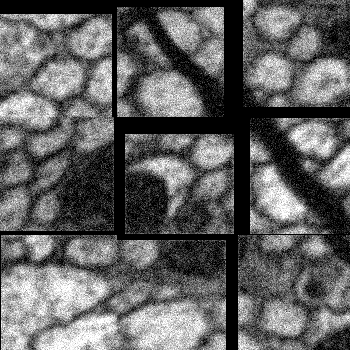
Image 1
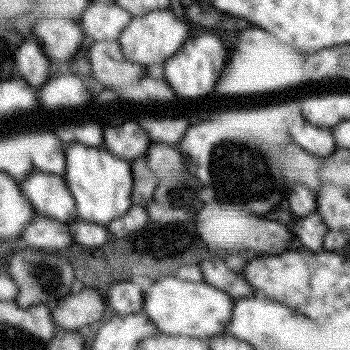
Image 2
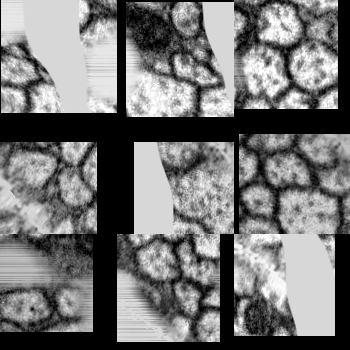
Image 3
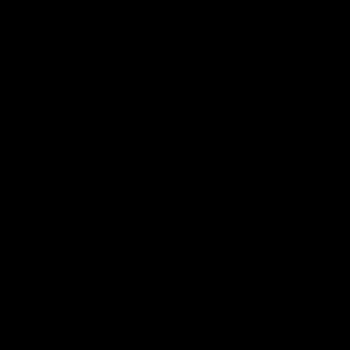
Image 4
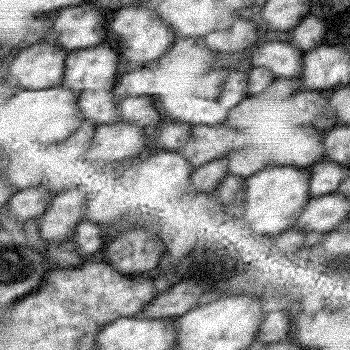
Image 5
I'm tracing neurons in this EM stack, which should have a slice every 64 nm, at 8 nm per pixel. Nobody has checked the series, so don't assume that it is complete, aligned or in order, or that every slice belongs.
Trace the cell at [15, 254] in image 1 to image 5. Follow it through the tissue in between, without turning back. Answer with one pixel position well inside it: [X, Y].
[68, 254]

